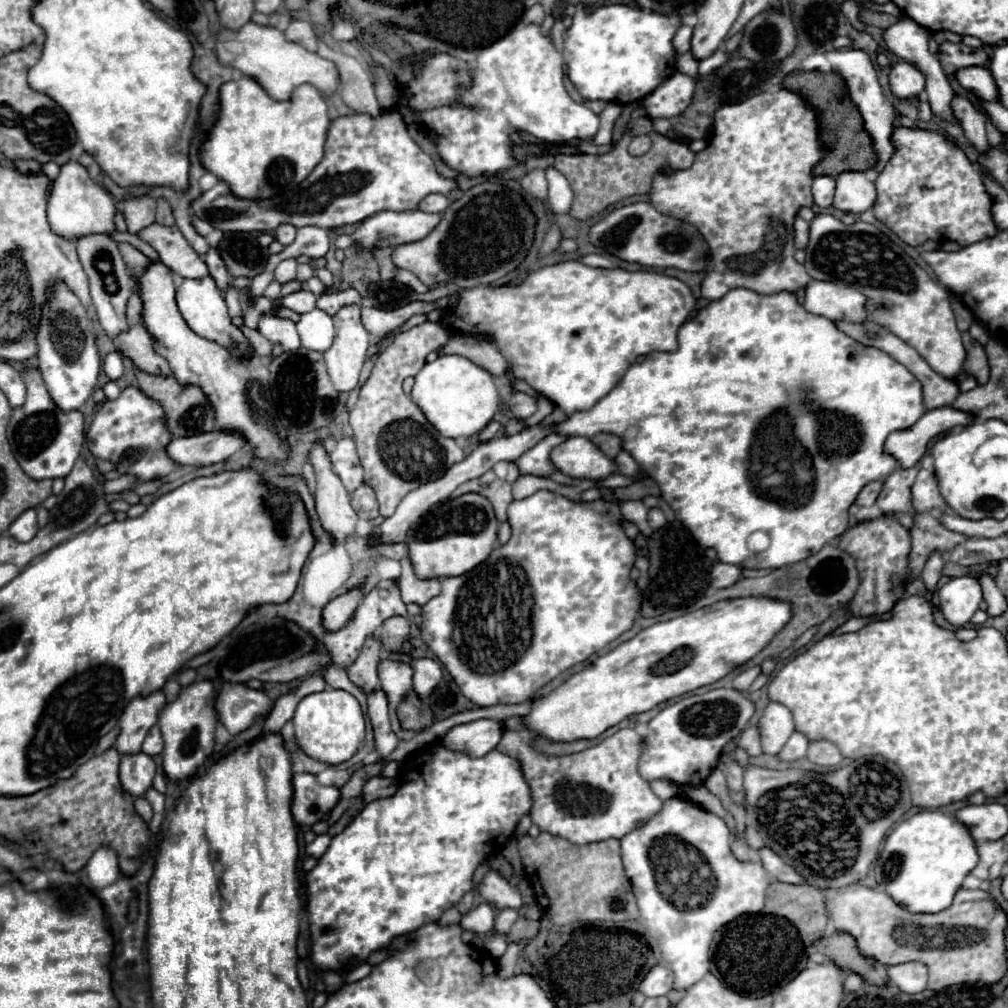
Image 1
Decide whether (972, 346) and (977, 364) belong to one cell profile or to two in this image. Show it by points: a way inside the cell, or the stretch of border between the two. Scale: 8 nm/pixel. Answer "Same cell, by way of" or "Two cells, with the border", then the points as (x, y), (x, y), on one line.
Same cell, by way of (973, 355)

